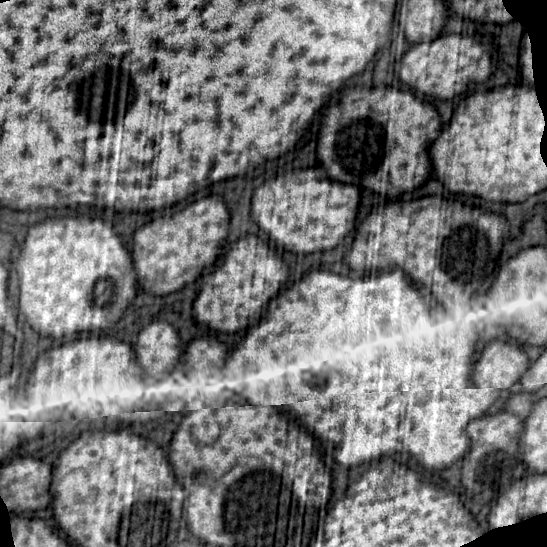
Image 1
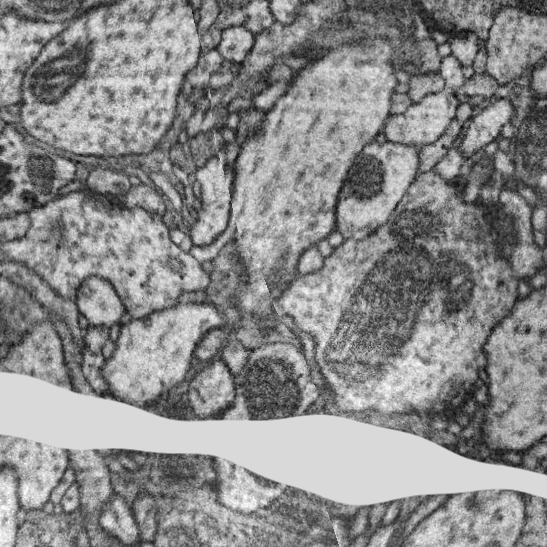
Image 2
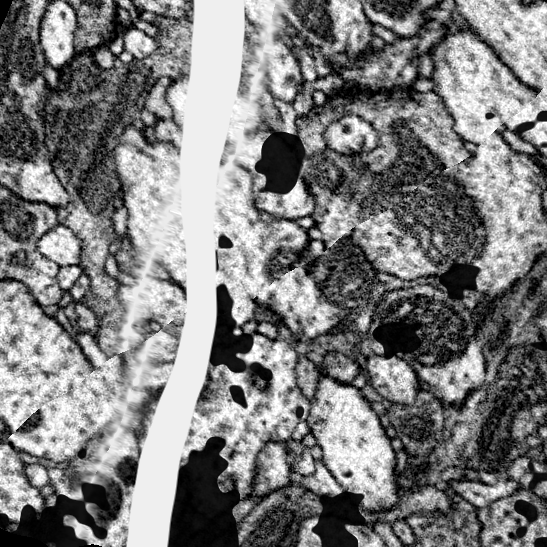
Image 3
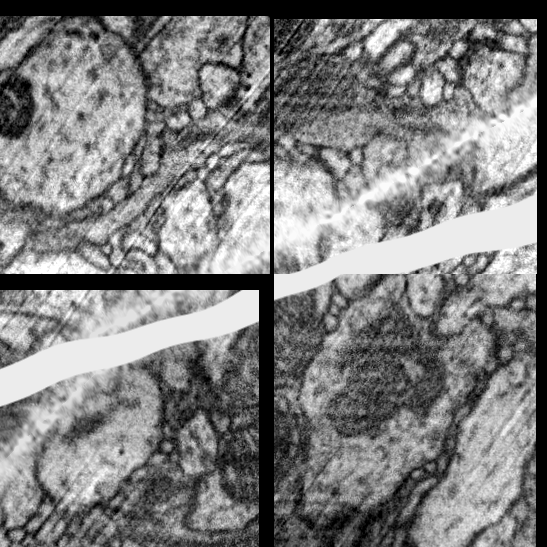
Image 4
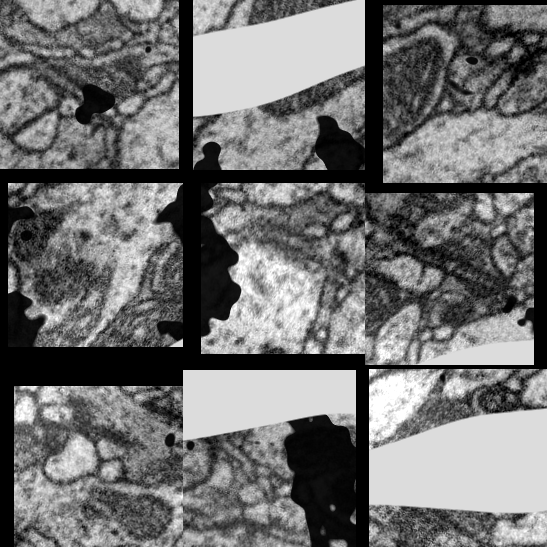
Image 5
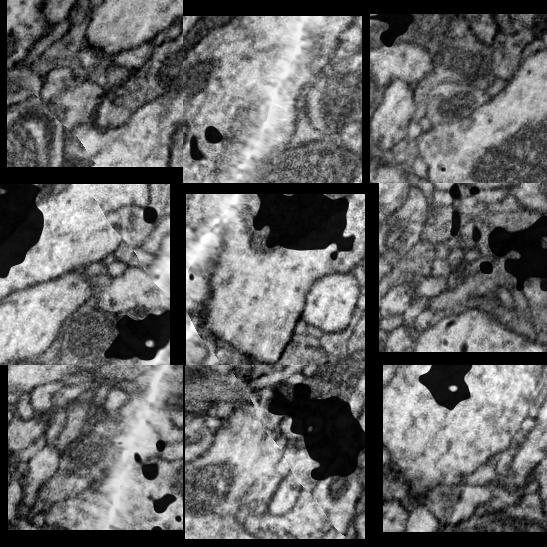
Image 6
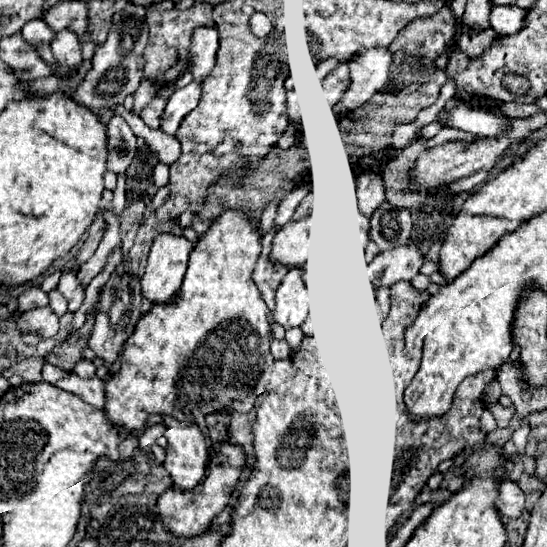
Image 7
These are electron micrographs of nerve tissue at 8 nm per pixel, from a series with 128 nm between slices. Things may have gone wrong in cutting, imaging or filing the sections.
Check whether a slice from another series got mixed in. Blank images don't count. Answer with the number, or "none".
1

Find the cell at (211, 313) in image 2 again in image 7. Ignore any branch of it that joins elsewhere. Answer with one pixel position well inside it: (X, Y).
(43, 440)

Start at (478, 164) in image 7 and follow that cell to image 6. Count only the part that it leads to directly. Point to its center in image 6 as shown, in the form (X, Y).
(51, 365)

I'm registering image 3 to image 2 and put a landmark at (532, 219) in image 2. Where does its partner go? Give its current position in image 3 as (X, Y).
(360, 34)

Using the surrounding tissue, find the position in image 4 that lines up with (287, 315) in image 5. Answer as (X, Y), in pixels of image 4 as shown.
(10, 180)

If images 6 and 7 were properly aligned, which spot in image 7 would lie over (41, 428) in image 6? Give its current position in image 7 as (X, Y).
(483, 74)

